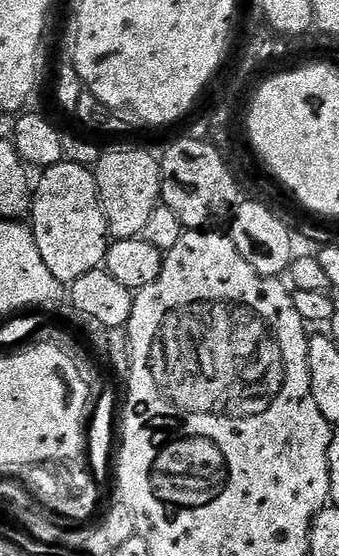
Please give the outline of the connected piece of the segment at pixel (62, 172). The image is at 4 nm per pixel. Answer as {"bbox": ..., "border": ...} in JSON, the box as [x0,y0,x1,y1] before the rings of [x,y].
{"bbox":[29,161,109,285],"border":[[[66,161],[46,168],[33,187],[29,226],[41,249],[41,258],[49,265],[49,273],[57,281],[70,285],[85,273],[100,270],[104,266],[109,236],[95,172],[91,167]]]}

